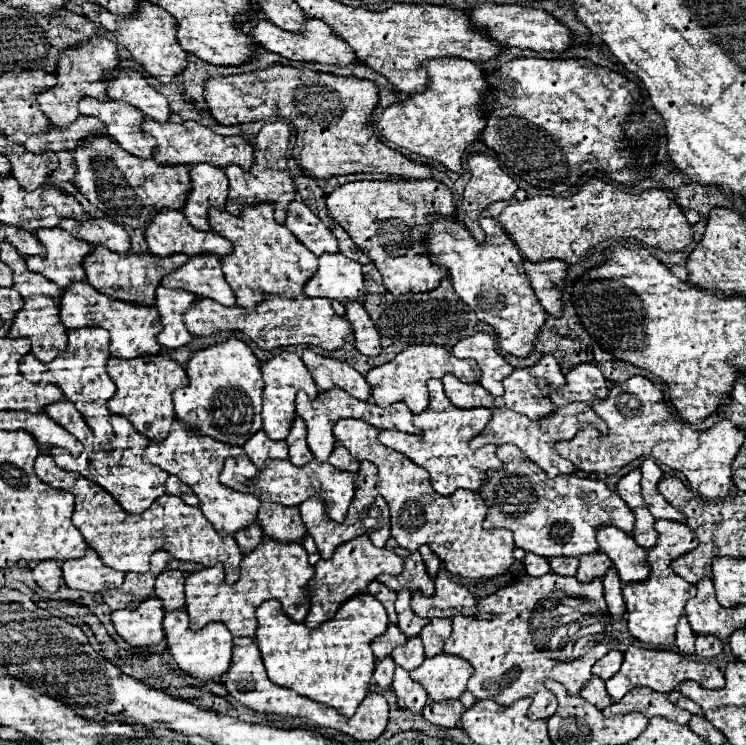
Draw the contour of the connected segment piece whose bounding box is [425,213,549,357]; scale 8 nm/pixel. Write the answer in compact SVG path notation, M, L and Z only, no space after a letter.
M483 213L479 221L487 235L485 245L475 243L457 219L435 219L431 225L431 239L427 237L425 241L429 259L449 271L455 293L477 313L483 323L497 331L501 349L515 357L527 357L533 351L537 335L549 315L543 311L539 299L535 299L531 283L527 283L523 257L511 237L503 233L501 225L489 213Z

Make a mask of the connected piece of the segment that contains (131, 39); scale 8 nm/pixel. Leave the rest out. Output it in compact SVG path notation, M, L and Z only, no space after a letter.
M139 1L139 11L131 17L119 17L109 13L107 9L99 7L97 3L85 3L83 5L83 13L85 17L89 17L93 23L103 25L103 29L107 29L109 33L115 35L117 43L121 43L131 55L133 59L145 67L145 71L151 77L157 77L159 81L167 81L171 83L175 75L183 73L187 67L187 51L183 51L175 39L177 35L177 23L175 17L171 17L165 9L151 5L147 1Z

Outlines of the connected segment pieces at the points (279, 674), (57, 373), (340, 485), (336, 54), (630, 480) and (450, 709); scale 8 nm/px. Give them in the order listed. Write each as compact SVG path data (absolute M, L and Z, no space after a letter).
M361 593L341 605L337 615L317 629L289 619L277 601L265 601L257 609L257 647L261 651L267 675L273 683L337 709L341 715L355 715L359 703L369 693L375 671L371 641L389 625L385 607L369 593Z
M85 327L79 331L69 331L69 345L63 353L59 353L51 363L41 363L29 353L19 363L19 373L31 383L43 381L43 383L57 385L63 391L65 399L77 407L77 411L83 415L85 423L91 429L107 427L111 413L105 403L117 391L115 383L111 381L107 373L107 359L111 357L107 343L109 343L109 335L105 329L99 329L99 327Z
M269 459L265 469L255 479L251 479L249 483L235 479L235 475L229 469L229 463L225 463L225 469L221 473L221 483L223 485L227 485L235 491L253 493L261 499L269 497L271 503L279 503L279 505L287 505L287 507L297 507L309 497L319 497L321 501L327 503L327 517L337 521L337 523L345 521L347 507L349 507L349 503L353 499L353 493L355 493L355 479L357 479L355 473L339 471L329 463L311 461L305 467L295 467L291 461L281 461L281 459Z
M261 19L261 21L253 21L253 23L247 23L249 29L249 35L255 37L255 41L271 51L271 53L279 53L281 57L289 59L289 61L301 61L301 63L323 63L323 65L337 65L337 67L347 67L347 65L353 65L353 63L359 63L355 53L351 51L351 47L339 37L335 35L335 31L319 21L319 19L307 19L307 31L305 33L289 33L277 25L273 25L271 21L267 19Z
M633 469L631 473L627 473L619 483L617 483L617 493L623 497L623 501L631 507L631 509L641 509L645 507L643 497L641 497L641 471Z
M447 701L447 703L429 703L421 711L421 715L433 725L451 729L451 727L459 725L463 711L465 711L465 707L461 705L461 701Z

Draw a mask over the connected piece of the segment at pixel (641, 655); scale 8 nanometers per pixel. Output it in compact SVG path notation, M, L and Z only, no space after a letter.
M631 645L625 651L625 661L623 661L619 673L607 681L607 691L609 691L613 701L619 701L619 699L623 699L623 695L627 695L627 691L631 691L635 687L649 687L649 689L655 689L659 693L669 693L669 691L679 689L679 685L683 681L695 681L703 689L725 687L723 673L711 663L693 661L687 655L681 655L675 651L651 651L651 649L641 649L641 647Z

